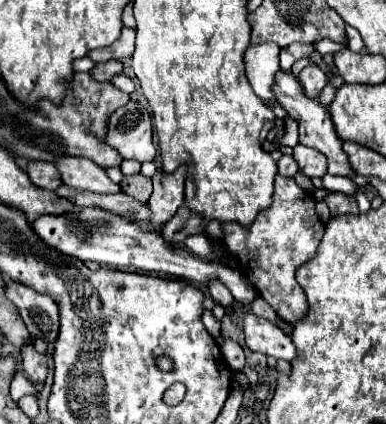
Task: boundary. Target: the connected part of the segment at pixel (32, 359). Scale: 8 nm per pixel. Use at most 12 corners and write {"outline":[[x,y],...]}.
{"outline":[[34,338],[20,350],[22,372],[32,384],[46,380],[46,356],[34,348]]}

